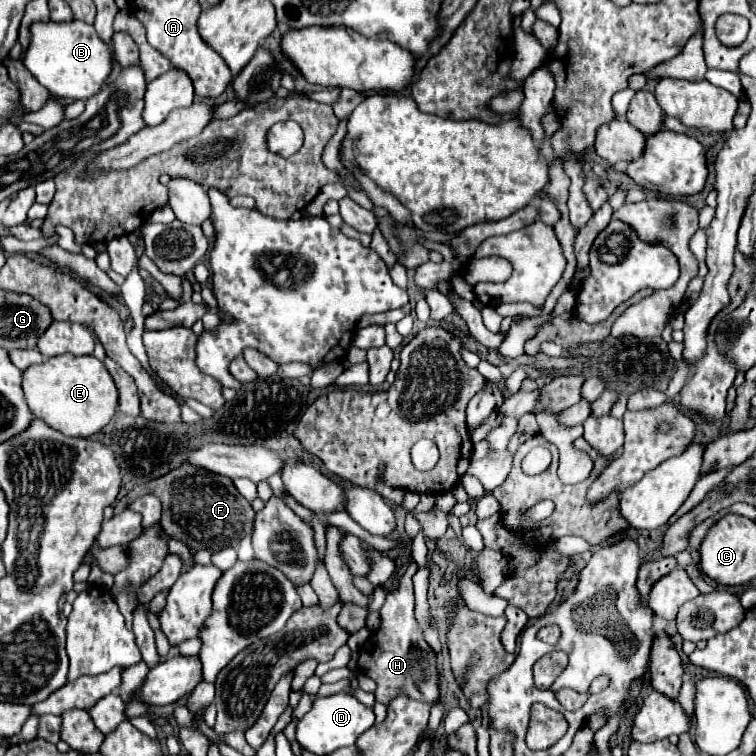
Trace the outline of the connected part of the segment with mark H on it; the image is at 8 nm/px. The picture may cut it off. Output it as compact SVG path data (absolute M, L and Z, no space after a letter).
M412 561L408 571L402 577L400 589L390 593L386 589L386 603L380 611L380 627L370 635L370 639L360 647L358 653L358 669L378 683L376 701L388 705L394 697L406 695L418 701L436 703L438 701L438 671L436 671L436 657L428 643L422 637L422 631L414 619L414 589L412 577L418 565Z

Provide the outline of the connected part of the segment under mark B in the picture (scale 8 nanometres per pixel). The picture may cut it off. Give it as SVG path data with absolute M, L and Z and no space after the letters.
M82 21L68 23L34 23L30 27L32 41L26 51L26 69L56 97L90 99L106 83L112 71L112 51L96 35L94 27Z

